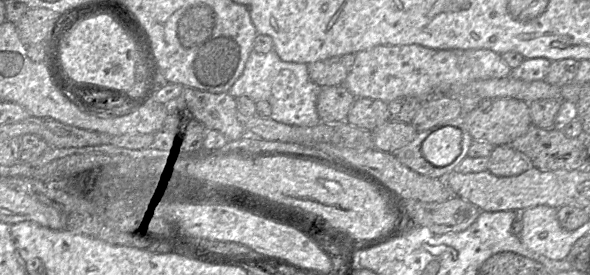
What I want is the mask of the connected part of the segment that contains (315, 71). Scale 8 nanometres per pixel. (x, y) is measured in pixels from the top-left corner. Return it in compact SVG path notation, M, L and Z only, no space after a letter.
M355 54L332 57L307 64L311 80L319 87L342 85L354 63Z

